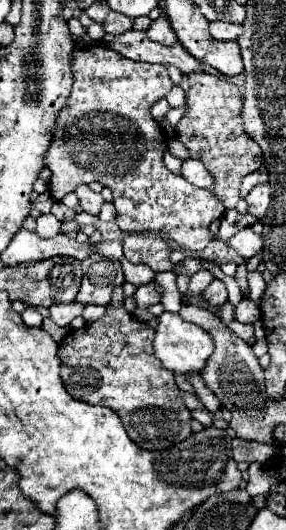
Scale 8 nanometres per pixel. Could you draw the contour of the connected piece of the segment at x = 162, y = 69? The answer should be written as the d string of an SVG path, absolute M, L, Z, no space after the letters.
M91 43L73 53L73 69L75 69L75 85L65 109L61 109L55 125L53 137L63 135L65 149L49 149L45 155L45 165L51 169L49 191L59 201L67 193L71 193L81 183L99 181L113 191L113 205L117 209L117 225L127 233L155 233L165 237L167 241L175 241L181 249L187 251L203 251L209 243L209 225L213 219L219 219L225 211L219 199L213 197L209 189L201 189L191 185L185 177L173 175L165 163L163 153L167 149L167 139L161 125L151 117L151 105L163 99L173 83L169 79L165 65L151 65L141 61L125 59L117 55L105 43Z

